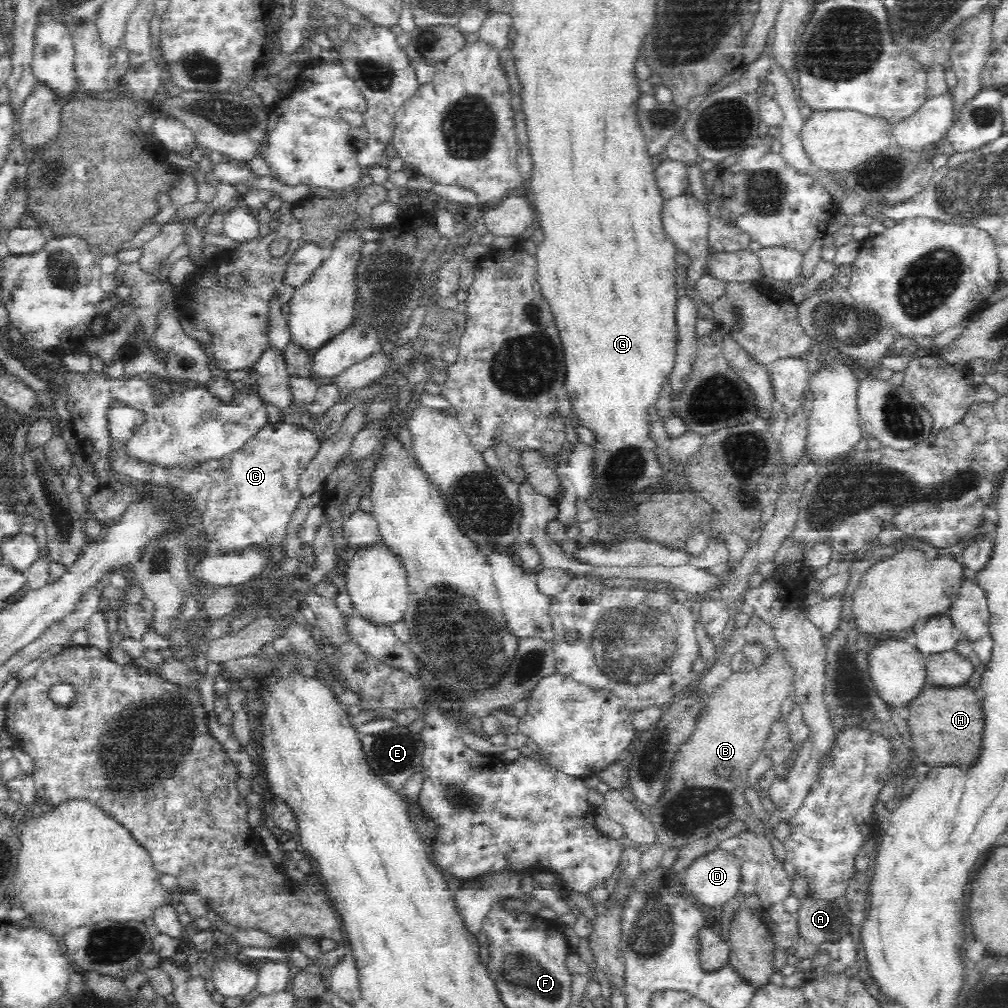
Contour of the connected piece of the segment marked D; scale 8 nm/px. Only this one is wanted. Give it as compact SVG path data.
M717 846L702 856L695 858L686 868L683 889L696 902L704 906L720 906L734 899L739 892L742 863L734 853L722 850Z

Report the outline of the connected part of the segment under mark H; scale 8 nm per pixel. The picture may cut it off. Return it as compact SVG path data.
M926 686L908 709L908 726L918 762L927 764L930 770L956 768L964 771L981 762L985 746L986 715L979 692L964 686L955 689Z

